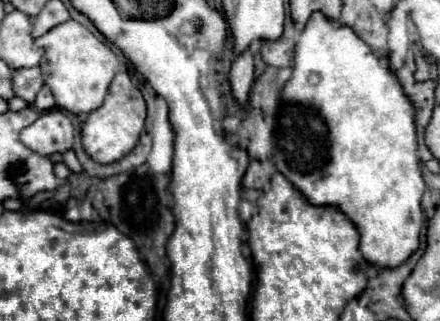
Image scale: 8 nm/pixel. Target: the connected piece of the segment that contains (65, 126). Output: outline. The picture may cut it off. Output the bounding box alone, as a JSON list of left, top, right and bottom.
[21,110,73,156]

